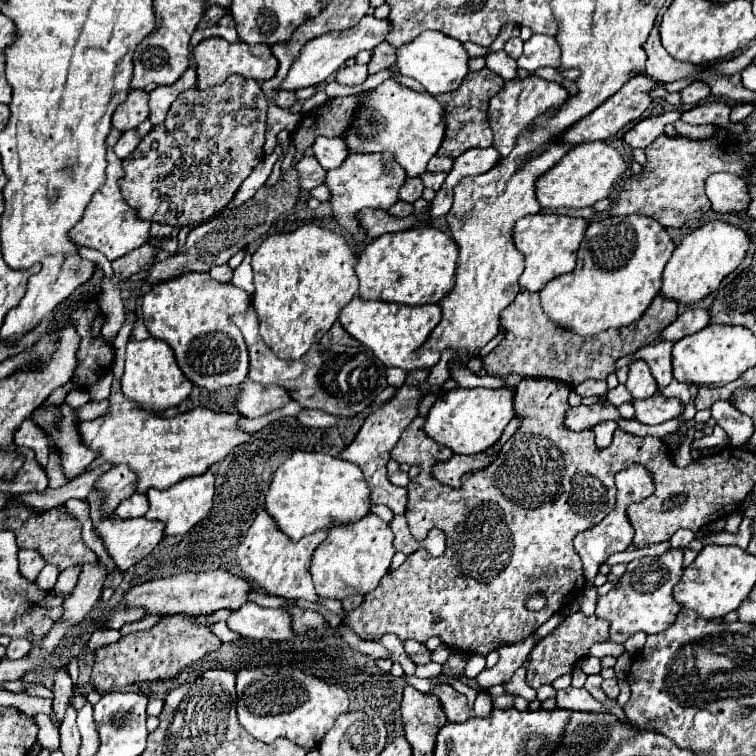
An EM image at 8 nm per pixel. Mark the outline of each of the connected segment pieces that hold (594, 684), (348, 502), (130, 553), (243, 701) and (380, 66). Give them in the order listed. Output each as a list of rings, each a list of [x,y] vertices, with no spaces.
[[[589,675],[587,677],[587,683],[585,683],[585,689],[593,695],[593,699],[597,699],[599,703],[605,703],[605,707],[615,707],[617,705],[617,701],[613,701],[613,699],[609,699],[603,691],[601,691],[601,675]]]
[[[297,451],[273,475],[265,495],[265,511],[275,519],[279,531],[291,541],[315,533],[325,527],[335,527],[347,521],[361,519],[369,513],[369,487],[357,465],[325,453]]]
[[[111,515],[97,525],[95,533],[113,557],[117,569],[127,571],[131,565],[149,555],[151,549],[163,539],[163,523],[149,521],[145,517],[119,519]]]
[[[253,667],[237,673],[237,715],[239,723],[263,743],[287,737],[305,749],[315,749],[341,713],[347,713],[349,699],[341,687],[325,683],[297,669]]]
[[[381,43],[373,49],[371,61],[369,61],[369,73],[377,73],[383,71],[387,67],[395,65],[395,47],[389,43]]]

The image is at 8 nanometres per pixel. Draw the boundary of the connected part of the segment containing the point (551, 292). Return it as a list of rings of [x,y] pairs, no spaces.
[[[627,215],[595,221],[581,241],[575,271],[555,277],[539,291],[541,307],[553,323],[583,337],[631,325],[661,291],[663,269],[673,249],[665,227],[651,217]]]

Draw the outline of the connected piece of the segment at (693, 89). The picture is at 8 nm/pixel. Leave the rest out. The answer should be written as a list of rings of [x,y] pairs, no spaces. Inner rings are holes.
[[[695,81],[695,83],[691,83],[689,87],[685,87],[685,89],[681,91],[681,97],[683,97],[683,103],[695,105],[695,103],[699,103],[699,101],[709,99],[711,95],[709,95],[709,87],[705,87],[705,83]]]

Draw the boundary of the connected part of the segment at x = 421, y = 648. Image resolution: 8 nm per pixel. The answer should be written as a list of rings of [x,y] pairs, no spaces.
[[[405,639],[405,641],[403,641],[403,647],[405,647],[405,651],[411,653],[411,655],[431,655],[431,651],[429,651],[423,643],[419,643],[419,641],[415,641],[415,639]]]

